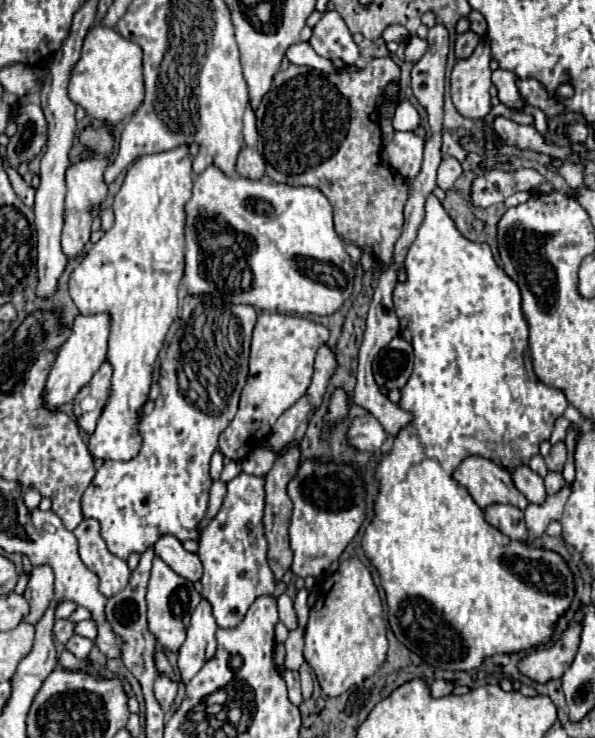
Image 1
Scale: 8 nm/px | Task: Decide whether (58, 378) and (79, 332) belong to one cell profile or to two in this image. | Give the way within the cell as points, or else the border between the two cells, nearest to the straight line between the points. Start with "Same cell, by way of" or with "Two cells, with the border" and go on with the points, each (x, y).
Same cell, by way of (68, 356)

